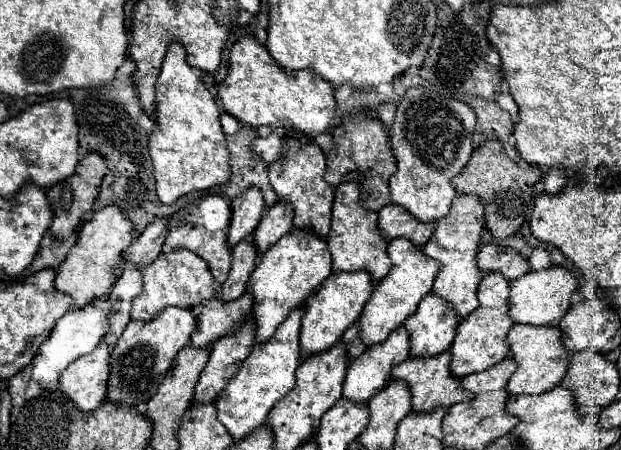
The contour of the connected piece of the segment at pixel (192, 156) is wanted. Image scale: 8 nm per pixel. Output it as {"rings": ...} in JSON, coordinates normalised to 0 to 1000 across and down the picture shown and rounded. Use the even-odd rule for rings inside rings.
{"rings":[[[277,91],[271,100],[254,180],[251,180],[251,278],[238,300],[238,336],[248,367],[248,402],[251,402],[251,429],[261,451],[274,456],[287,438],[306,429],[306,424],[329,424],[348,411],[357,411],[370,398],[370,340],[364,331],[364,300],[354,282],[354,247],[341,216],[341,207],[332,198],[325,176],[309,158],[309,149],[300,136],[300,113],[290,96]]]}

